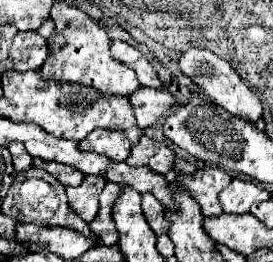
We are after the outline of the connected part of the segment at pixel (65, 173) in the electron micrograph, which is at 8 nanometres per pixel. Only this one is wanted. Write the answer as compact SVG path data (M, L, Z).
M33 159L33 167L41 167L45 171L49 171L61 185L79 185L83 181L83 173L77 171L75 167L69 165L61 165L55 161L43 161L43 159Z

